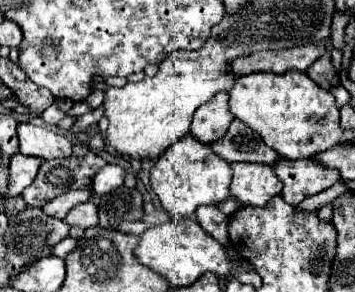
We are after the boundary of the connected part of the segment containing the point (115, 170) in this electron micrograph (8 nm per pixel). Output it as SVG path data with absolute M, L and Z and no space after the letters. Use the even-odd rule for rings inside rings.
M106 164L94 178L94 190L96 196L110 194L112 190L120 188L124 184L124 170L118 164Z

